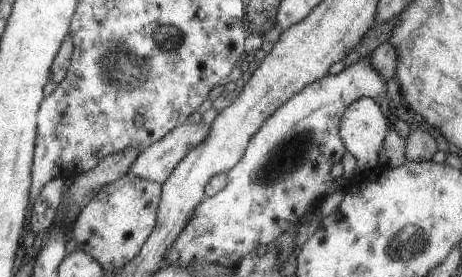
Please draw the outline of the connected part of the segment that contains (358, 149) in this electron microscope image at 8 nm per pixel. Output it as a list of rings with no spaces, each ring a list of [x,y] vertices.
[[[370,97],[353,100],[341,114],[339,137],[356,161],[356,173],[365,173],[378,165],[378,151],[391,123]]]

